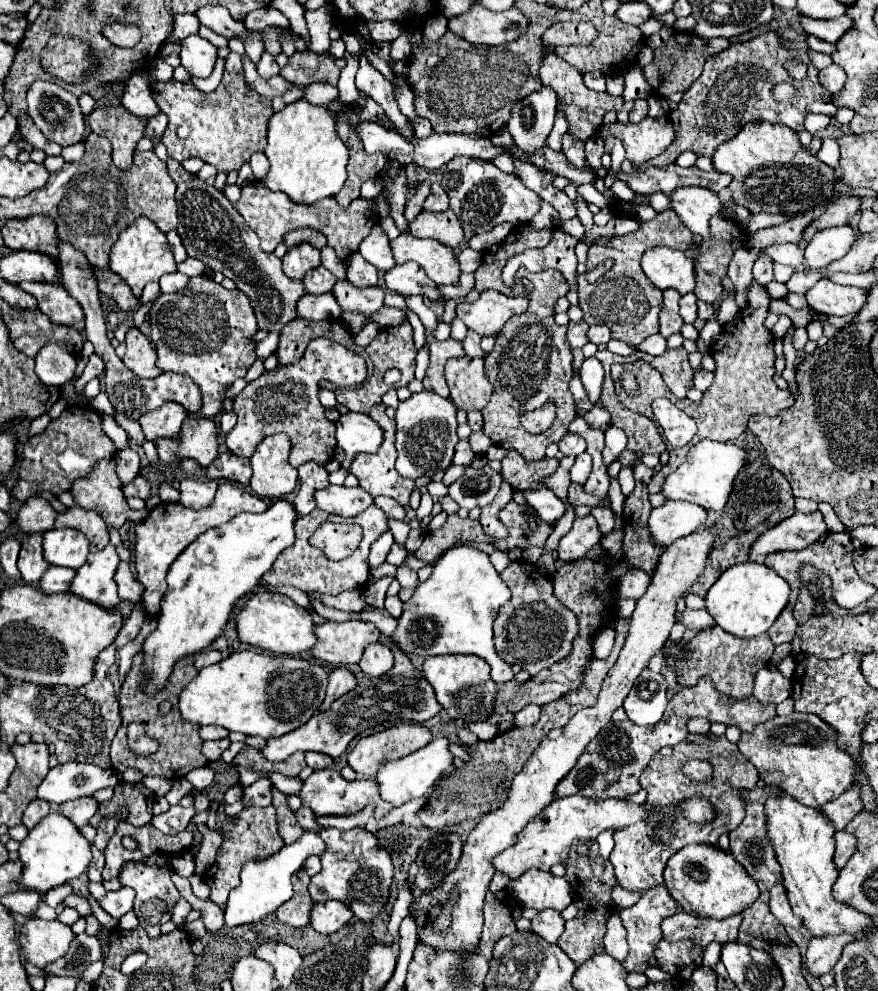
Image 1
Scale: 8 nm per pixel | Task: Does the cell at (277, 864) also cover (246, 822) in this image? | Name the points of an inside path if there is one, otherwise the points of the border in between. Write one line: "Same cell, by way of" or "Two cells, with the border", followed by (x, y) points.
Two cells, with the border (224, 908), (231, 890), (240, 884), (241, 870), (246, 861), (265, 860), (266, 857), (272, 856), (272, 853), (279, 852), (284, 845)

